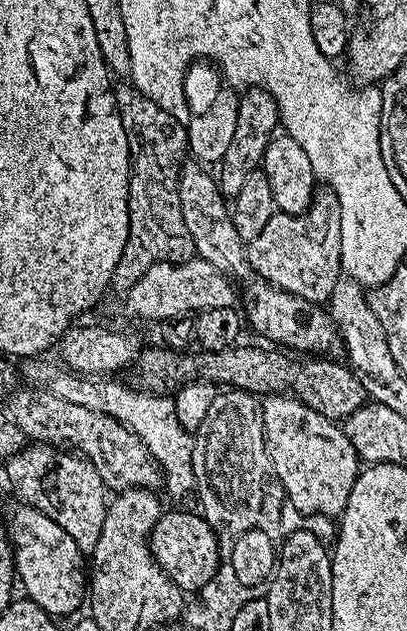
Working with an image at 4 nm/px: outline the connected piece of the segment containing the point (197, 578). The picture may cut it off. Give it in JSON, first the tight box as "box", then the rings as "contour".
{"box":[150,512,218,595],"contour":[[[163,512],[162,518],[150,532],[150,550],[156,563],[160,563],[172,583],[176,583],[186,595],[197,594],[218,570],[218,537],[205,517],[194,513]]]}

